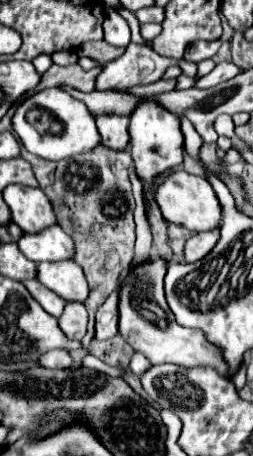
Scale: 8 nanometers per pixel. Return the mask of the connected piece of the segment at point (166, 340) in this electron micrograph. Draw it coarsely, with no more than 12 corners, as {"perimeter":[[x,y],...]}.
{"perimeter":[[166,261],[122,277],[120,335],[152,365],[212,367],[222,349],[160,297]]}

